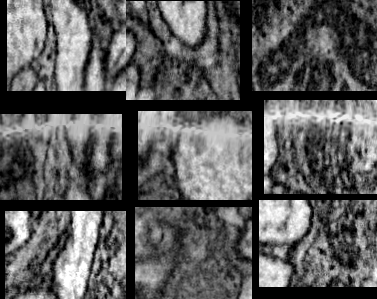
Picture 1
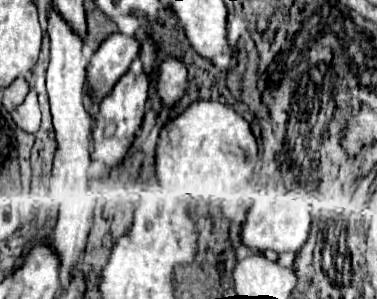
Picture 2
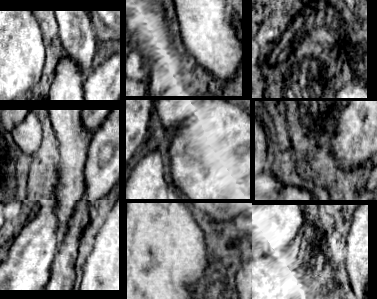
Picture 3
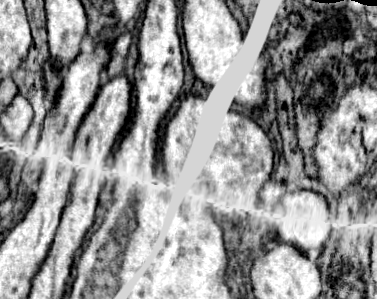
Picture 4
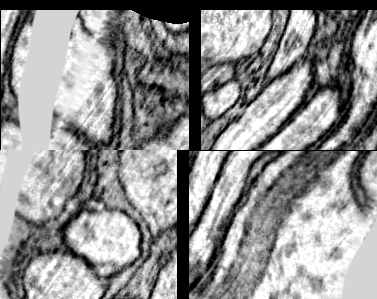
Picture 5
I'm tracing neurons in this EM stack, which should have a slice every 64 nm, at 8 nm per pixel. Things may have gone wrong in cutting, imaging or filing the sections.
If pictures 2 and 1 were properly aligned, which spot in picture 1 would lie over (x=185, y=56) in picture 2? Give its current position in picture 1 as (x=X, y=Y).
(x=172, y=57)

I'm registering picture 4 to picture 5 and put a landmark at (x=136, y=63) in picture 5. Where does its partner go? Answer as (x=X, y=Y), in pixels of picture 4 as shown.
(x=284, y=34)

